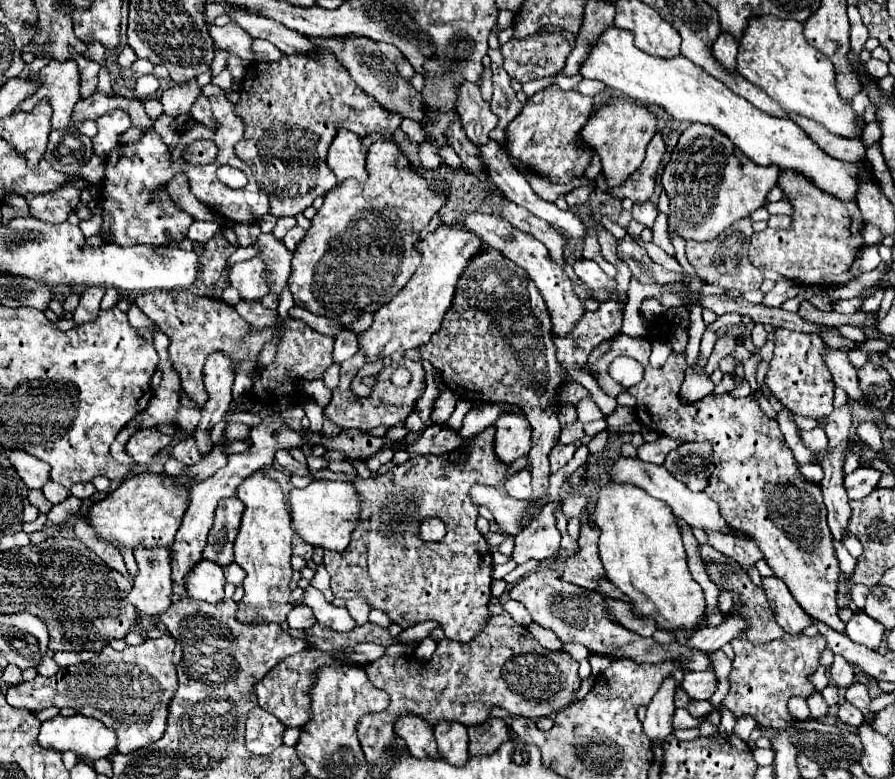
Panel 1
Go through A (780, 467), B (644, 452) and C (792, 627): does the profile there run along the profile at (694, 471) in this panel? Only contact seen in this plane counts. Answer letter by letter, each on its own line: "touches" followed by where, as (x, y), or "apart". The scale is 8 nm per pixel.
A: touches (712, 456)
B: touches (668, 453)
C: apart

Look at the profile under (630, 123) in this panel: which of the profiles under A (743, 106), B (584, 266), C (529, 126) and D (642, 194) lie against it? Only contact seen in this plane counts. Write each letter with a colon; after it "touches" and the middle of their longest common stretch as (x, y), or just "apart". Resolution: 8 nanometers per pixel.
A: touches (640, 104)
B: apart
C: touches (582, 128)
D: touches (638, 166)

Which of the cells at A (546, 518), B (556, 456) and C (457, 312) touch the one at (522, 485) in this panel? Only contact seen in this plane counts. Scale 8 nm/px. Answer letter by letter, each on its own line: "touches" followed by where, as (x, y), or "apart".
A: apart
B: apart
C: touches (530, 482)

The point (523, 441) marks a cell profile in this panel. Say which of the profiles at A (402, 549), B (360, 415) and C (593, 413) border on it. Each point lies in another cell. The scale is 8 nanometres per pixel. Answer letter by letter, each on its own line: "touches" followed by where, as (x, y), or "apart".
A: touches (494, 448)
B: apart
C: apart

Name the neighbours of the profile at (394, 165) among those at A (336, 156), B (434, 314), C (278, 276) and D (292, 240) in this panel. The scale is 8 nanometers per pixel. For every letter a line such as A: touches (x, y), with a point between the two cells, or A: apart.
A: touches (354, 178)
B: touches (408, 280)
C: touches (291, 268)
D: touches (300, 241)

